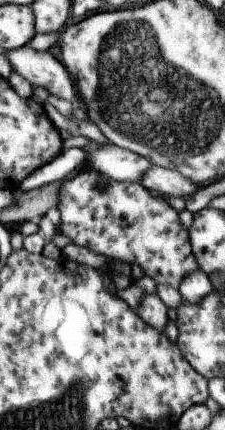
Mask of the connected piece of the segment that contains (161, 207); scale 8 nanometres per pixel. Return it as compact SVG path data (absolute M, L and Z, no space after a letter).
M83 168L63 182L59 198L60 233L71 243L84 246L97 256L137 264L155 284L171 286L173 290L185 276L199 270L178 212L164 197L145 190L139 183L115 182L94 169Z

